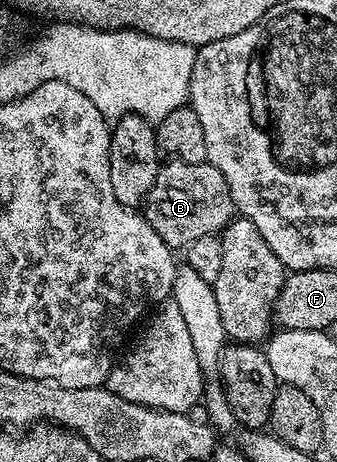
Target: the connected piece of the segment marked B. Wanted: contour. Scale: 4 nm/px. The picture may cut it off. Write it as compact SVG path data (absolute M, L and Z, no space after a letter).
M172 159L165 162L156 174L148 198L142 204L142 214L168 247L183 249L198 237L220 235L232 222L237 210L230 197L230 185L226 185L226 177L218 173L213 163L187 163Z

